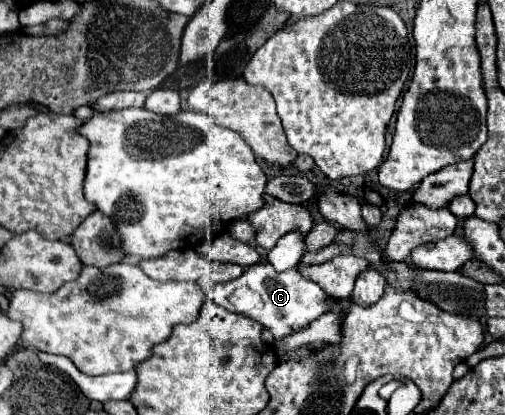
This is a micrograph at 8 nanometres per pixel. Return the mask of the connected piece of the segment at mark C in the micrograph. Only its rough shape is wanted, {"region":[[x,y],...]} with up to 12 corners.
{"region":[[270,263],[228,283],[228,311],[276,339],[334,301],[298,269]]}

